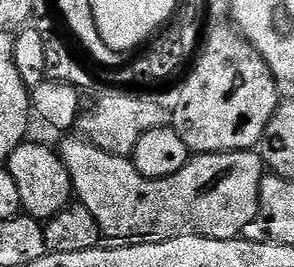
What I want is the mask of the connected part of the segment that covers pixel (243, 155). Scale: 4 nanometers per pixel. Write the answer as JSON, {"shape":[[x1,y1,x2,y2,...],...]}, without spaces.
{"shape":[[67,137,59,145,59,153,72,176,74,193,78,201,95,216,102,229,129,232,155,228,166,233,193,235,199,238,231,240,240,237,245,227,257,214,260,202,261,179,265,176,264,159,253,148,245,150,206,151,190,157,187,165,165,178,146,178,137,170,132,159,100,148,86,137]]}

